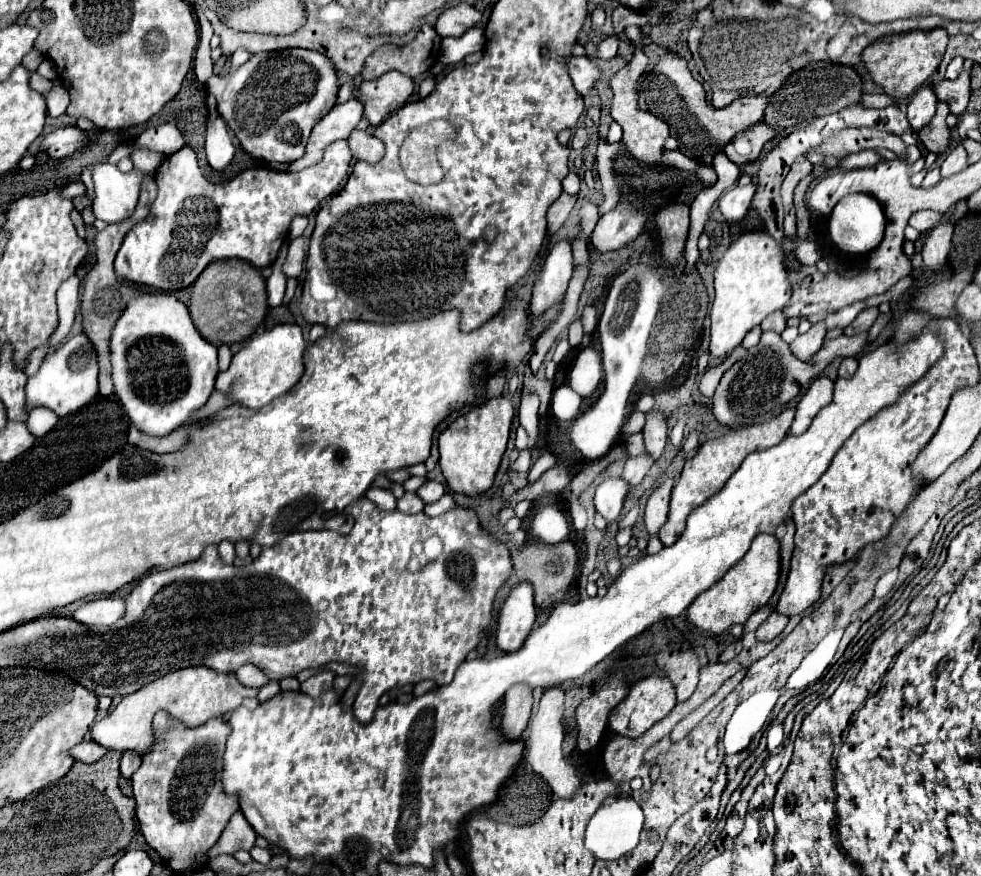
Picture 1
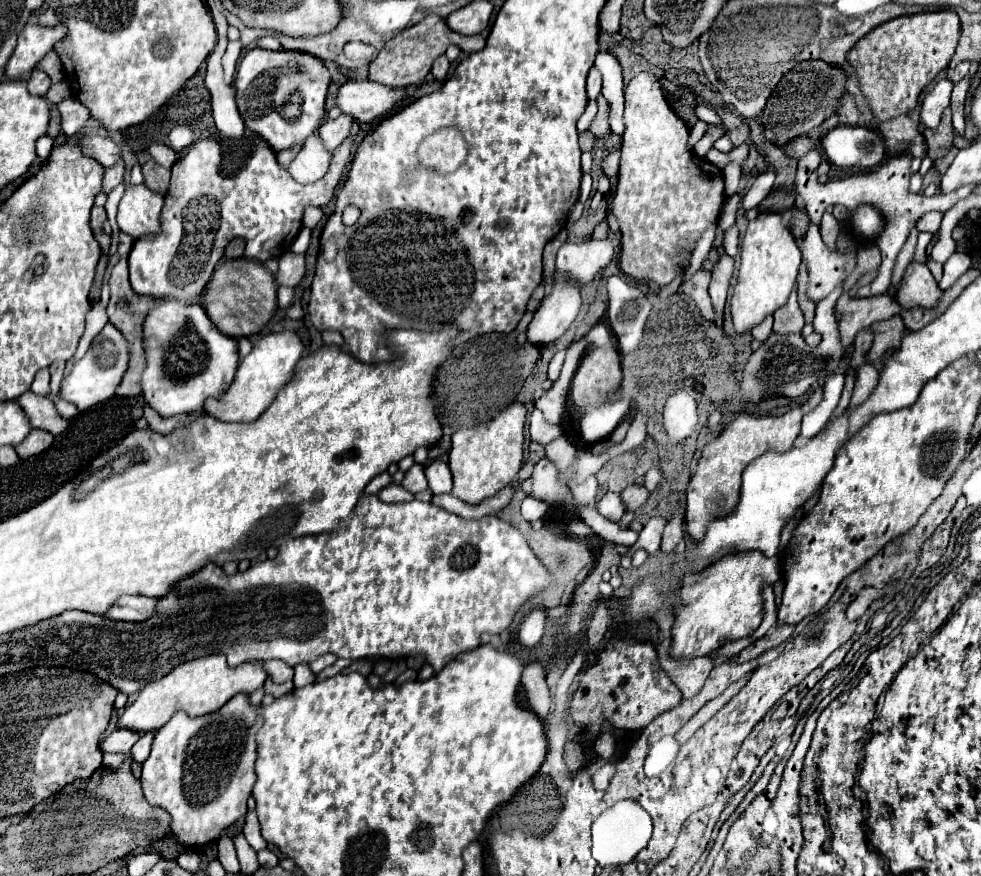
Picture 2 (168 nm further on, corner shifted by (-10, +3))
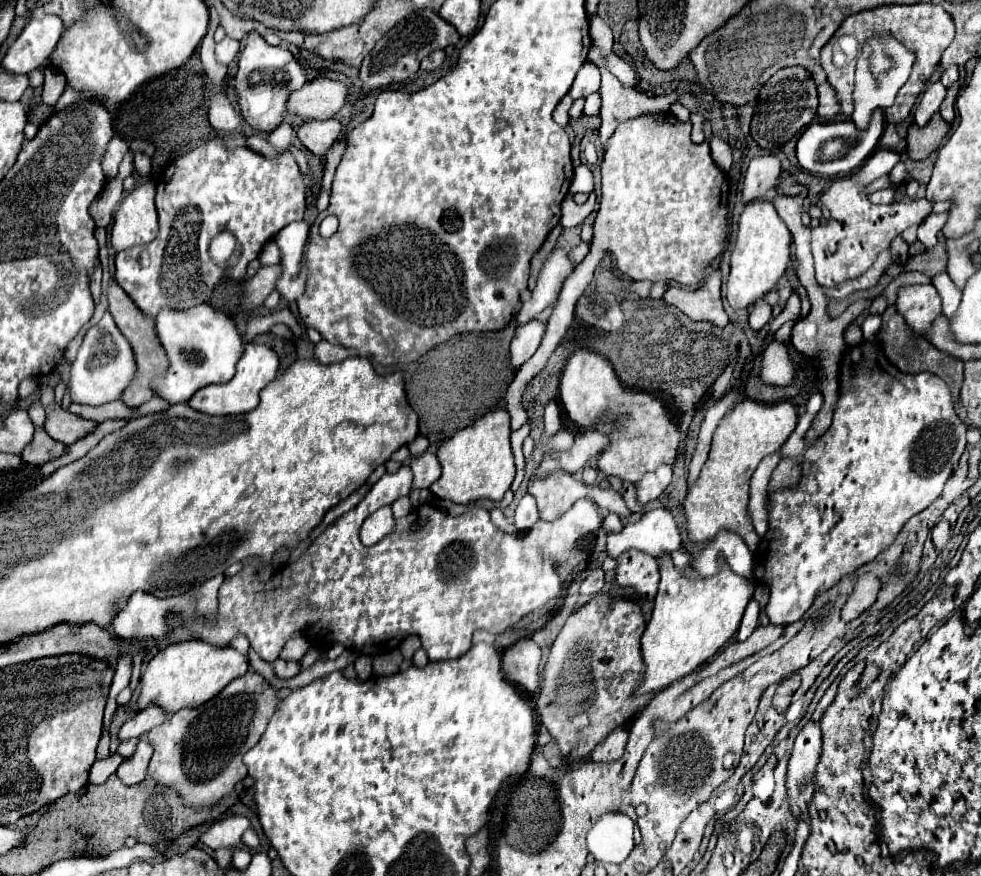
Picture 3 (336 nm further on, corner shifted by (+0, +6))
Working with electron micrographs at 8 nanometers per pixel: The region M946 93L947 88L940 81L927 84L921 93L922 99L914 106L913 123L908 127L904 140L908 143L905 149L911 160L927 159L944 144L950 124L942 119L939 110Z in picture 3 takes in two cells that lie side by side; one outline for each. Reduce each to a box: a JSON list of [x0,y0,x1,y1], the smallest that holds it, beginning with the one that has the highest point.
[[912,81,947,127],[904,112,950,161]]

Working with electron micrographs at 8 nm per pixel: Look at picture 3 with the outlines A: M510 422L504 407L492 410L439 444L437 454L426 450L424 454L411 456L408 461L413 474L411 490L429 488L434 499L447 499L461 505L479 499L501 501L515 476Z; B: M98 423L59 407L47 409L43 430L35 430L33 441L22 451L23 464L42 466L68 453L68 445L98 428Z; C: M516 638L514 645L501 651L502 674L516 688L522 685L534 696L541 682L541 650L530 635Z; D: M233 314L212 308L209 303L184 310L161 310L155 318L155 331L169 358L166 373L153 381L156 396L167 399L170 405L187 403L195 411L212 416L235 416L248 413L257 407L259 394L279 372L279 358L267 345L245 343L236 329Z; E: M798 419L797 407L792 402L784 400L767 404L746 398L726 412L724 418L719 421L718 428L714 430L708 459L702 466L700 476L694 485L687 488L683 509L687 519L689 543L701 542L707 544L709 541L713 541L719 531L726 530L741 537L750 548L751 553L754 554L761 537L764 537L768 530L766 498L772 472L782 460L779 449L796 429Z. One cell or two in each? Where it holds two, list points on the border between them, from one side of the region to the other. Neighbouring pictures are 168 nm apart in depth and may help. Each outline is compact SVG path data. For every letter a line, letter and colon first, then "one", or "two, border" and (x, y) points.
A: two, border (437, 454), (440, 473), (429, 488)
B: two, border (43, 430), (55, 439), (67, 446)
C: one
D: two, border (246, 343), (241, 357), (236, 364), (233, 377), (226, 382), (203, 386), (187, 402)
E: two, border (778, 452), (767, 455), (757, 465), (748, 483), (746, 511), (753, 530), (760, 538)

